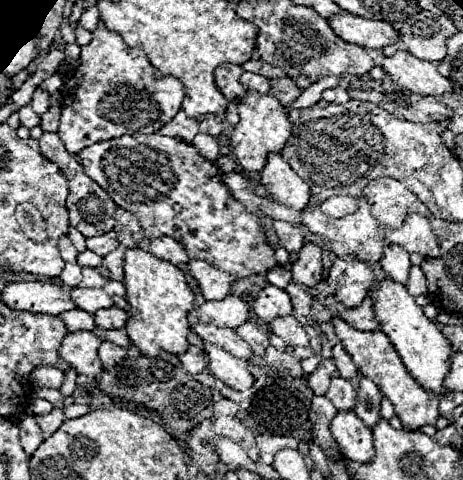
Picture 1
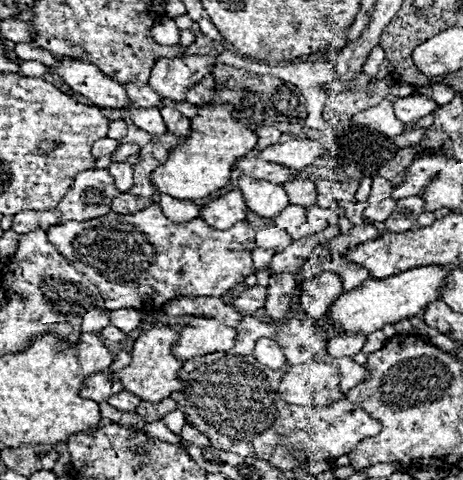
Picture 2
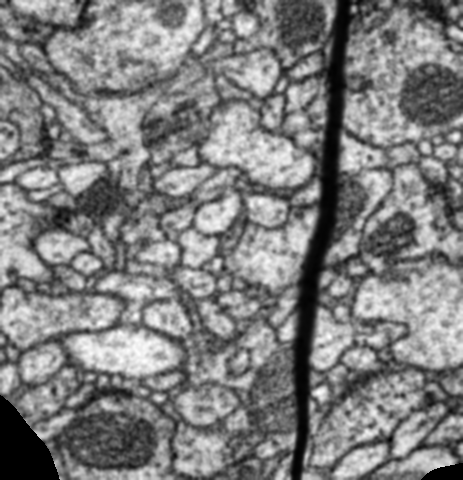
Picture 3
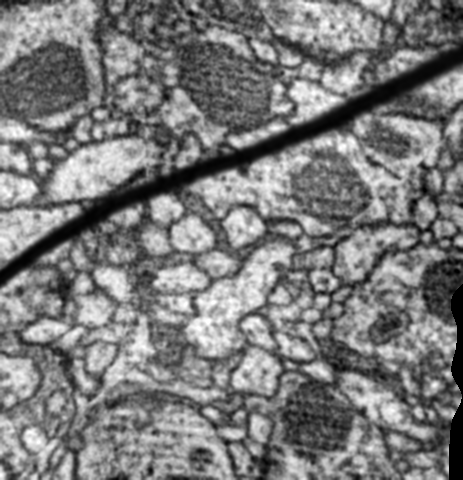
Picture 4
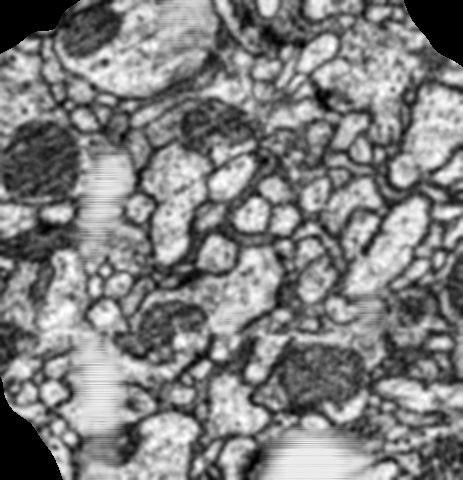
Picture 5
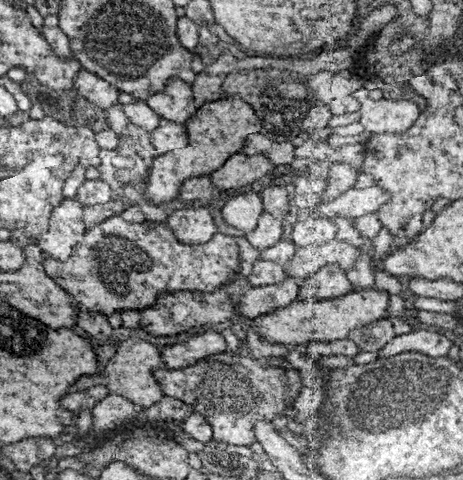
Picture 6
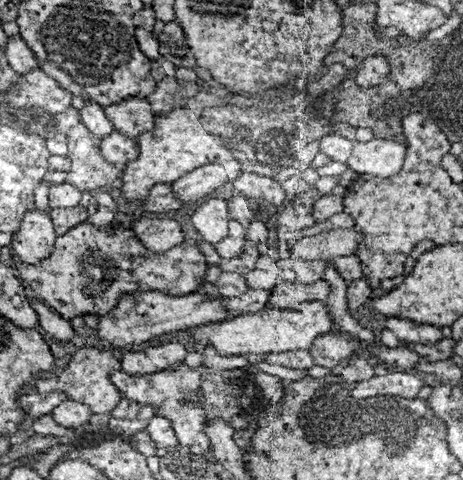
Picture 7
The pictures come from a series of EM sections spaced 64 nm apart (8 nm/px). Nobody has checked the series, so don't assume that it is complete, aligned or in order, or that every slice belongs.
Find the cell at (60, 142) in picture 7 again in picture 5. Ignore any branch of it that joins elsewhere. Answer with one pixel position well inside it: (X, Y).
(86, 248)

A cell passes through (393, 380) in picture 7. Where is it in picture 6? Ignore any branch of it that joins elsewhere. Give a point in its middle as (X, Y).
(431, 344)

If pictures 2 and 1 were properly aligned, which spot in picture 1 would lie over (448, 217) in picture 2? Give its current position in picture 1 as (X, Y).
(401, 422)

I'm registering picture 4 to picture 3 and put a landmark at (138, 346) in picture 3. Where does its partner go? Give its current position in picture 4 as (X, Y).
(100, 175)

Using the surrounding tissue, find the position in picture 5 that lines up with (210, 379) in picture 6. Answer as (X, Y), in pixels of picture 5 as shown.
(297, 374)

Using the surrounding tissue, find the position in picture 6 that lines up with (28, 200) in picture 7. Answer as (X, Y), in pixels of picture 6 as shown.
(58, 201)

